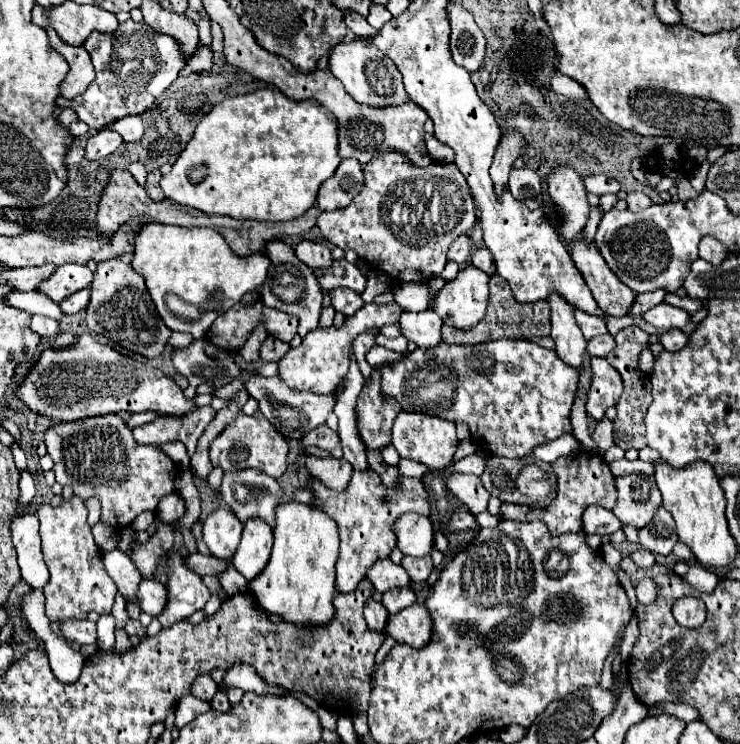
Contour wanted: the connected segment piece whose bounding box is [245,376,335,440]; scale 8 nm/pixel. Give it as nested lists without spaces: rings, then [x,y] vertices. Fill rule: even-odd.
[[[253,376],[247,380],[245,388],[249,394],[259,394],[259,410],[273,424],[273,428],[281,432],[287,440],[301,440],[307,432],[321,426],[327,420],[327,416],[333,412],[333,406],[335,406],[333,396],[321,396],[313,392],[295,392],[287,388],[277,376],[273,378]]]

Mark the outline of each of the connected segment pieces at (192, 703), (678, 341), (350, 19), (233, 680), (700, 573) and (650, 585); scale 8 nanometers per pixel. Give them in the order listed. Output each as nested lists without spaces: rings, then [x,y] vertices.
[[[187,694],[185,698],[181,698],[181,704],[177,704],[177,712],[175,712],[175,728],[183,728],[185,724],[189,724],[191,720],[195,720],[199,714],[207,712],[211,708],[209,702],[203,702],[199,698],[195,698],[193,694]]]
[[[669,330],[667,334],[661,334],[659,340],[665,346],[665,350],[677,352],[681,350],[681,346],[685,346],[685,342],[689,342],[689,334],[685,334],[683,330]]]
[[[351,10],[345,12],[345,24],[357,38],[369,38],[367,34],[371,34],[371,36],[377,34],[377,30],[367,22],[367,18],[363,18],[363,16],[359,16],[357,12],[351,12]]]
[[[235,664],[227,670],[223,684],[219,686],[221,690],[225,688],[241,688],[245,692],[255,692],[255,694],[275,694],[275,696],[283,696],[285,690],[279,686],[269,686],[265,684],[257,672],[249,666],[249,664]]]
[[[691,566],[687,576],[683,576],[683,578],[699,592],[713,592],[719,582],[719,574],[713,570],[705,570],[703,566]]]
[[[643,578],[639,580],[637,584],[637,600],[639,604],[649,605],[651,602],[655,602],[655,596],[657,596],[657,588],[655,588],[655,582],[651,578]]]

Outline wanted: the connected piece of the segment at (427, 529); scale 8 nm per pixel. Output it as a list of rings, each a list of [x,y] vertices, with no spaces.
[[[409,512],[397,518],[393,524],[393,532],[397,536],[397,548],[409,556],[425,556],[433,548],[433,526],[429,526],[429,518]]]

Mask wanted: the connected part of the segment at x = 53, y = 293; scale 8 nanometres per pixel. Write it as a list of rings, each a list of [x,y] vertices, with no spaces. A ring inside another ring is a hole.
[[[65,264],[65,266],[59,266],[51,274],[51,278],[39,286],[39,292],[47,294],[53,302],[61,302],[73,292],[81,288],[89,288],[91,282],[93,282],[93,272],[87,266]]]

